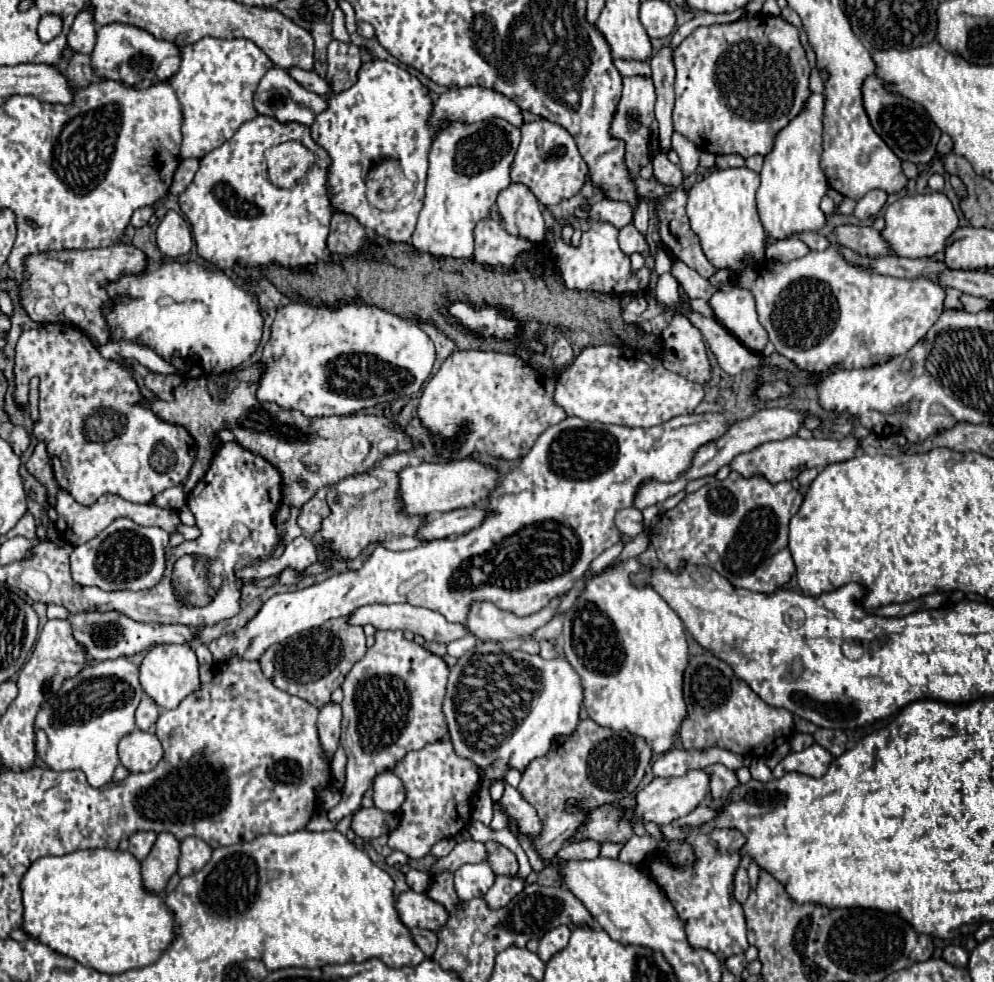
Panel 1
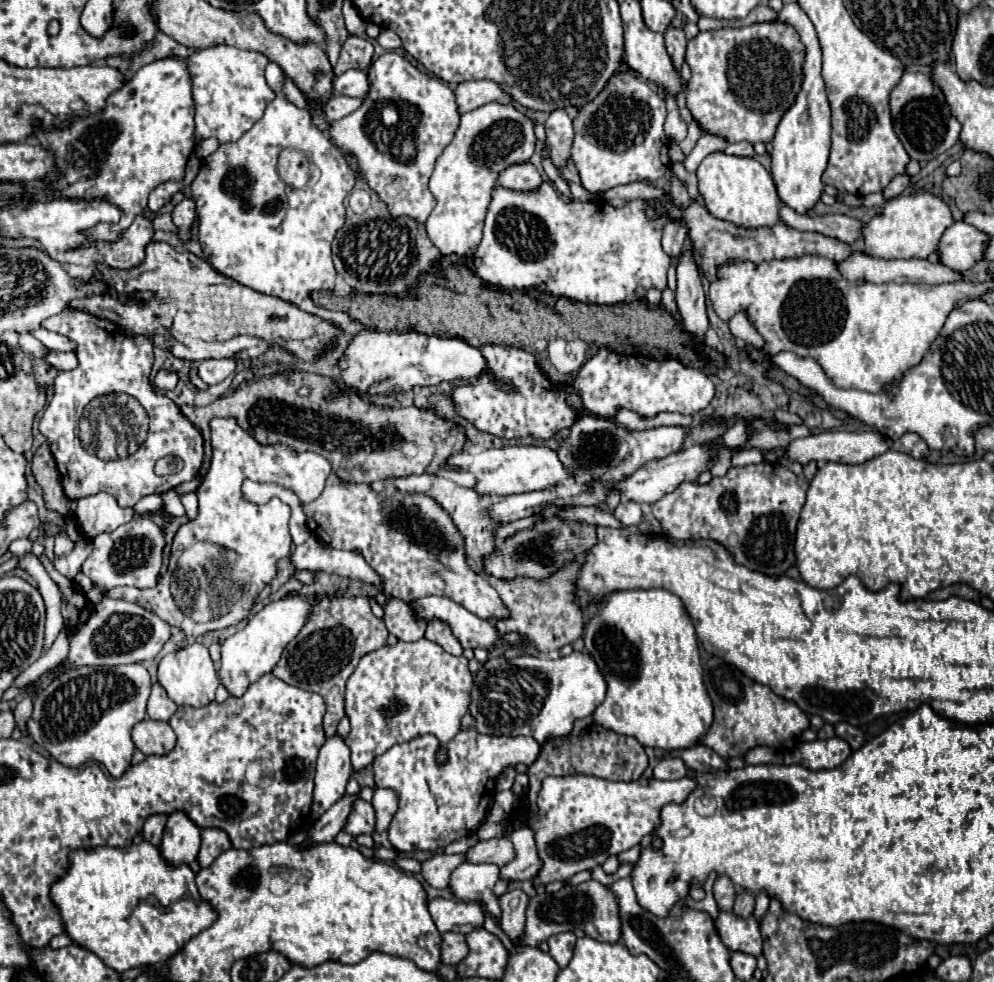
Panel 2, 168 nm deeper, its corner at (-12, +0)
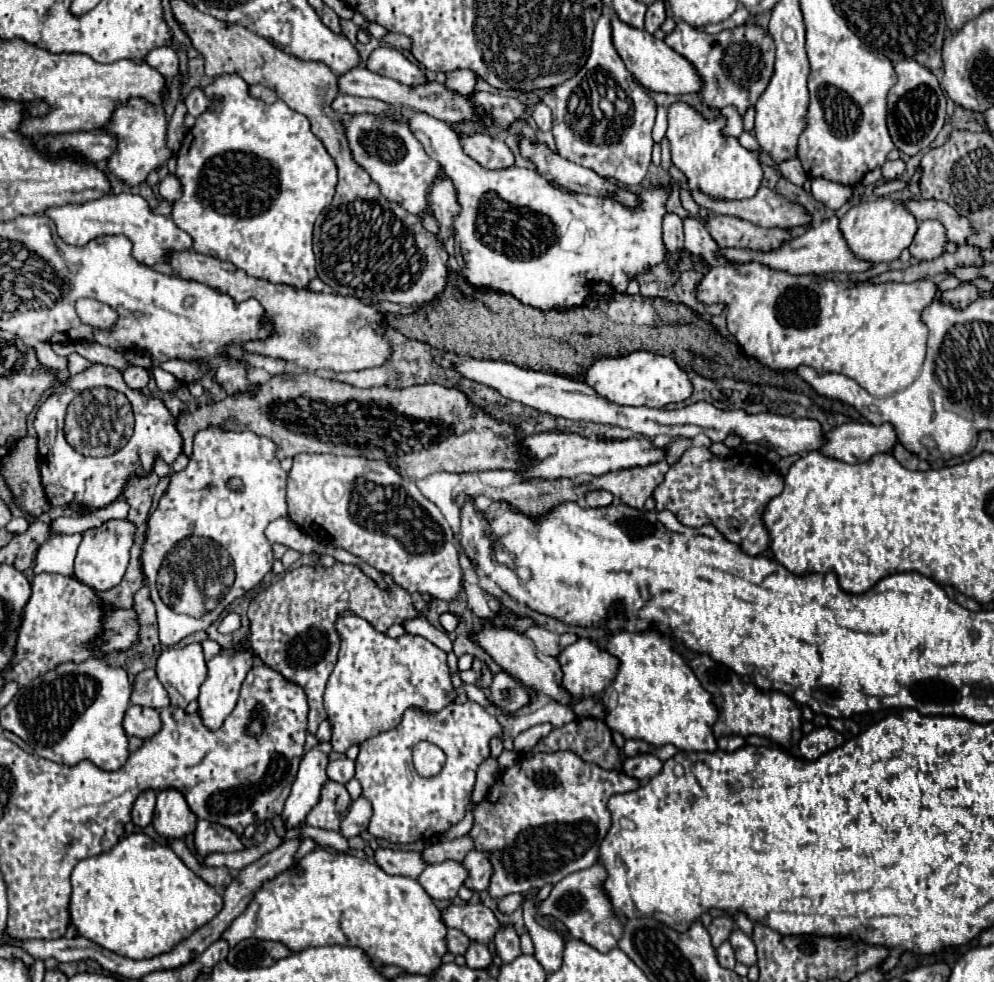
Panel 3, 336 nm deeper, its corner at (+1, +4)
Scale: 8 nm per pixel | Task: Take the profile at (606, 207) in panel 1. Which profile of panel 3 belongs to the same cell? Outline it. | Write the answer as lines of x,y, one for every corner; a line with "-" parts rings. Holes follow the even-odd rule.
715,216
707,220
711,238
723,248
751,248
751,250
775,250
791,234
781,228
761,228
747,220
733,216

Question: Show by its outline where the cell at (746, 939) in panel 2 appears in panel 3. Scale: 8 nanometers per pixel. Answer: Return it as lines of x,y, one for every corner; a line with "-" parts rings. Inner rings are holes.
735,930
731,936
729,936
729,942
735,950
735,958
737,962
745,964
745,966
753,966
757,964
757,952
755,952
755,944
749,936
745,936
741,930

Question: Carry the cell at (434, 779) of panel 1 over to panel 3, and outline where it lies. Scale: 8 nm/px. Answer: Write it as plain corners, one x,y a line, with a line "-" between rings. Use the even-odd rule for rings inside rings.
477,702
447,704
439,712
425,712
419,708
407,708
397,728
387,730
375,738
367,738
361,744
355,760
355,778
363,786
363,798
373,806
373,816
367,832
375,838
389,842
409,844
443,834
465,818
471,804
471,792
475,784
475,772
479,764
489,758
489,740
503,736
503,728
491,714
-
415,742
433,742
443,748
447,762
439,776
423,778
411,764
411,750

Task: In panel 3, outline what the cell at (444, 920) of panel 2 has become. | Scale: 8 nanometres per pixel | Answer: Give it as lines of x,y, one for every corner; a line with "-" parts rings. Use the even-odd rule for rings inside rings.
465,904
465,906
449,906
443,910
443,920
451,928
459,928
471,940
489,944
495,934
503,928
503,924
495,918
495,914
483,904

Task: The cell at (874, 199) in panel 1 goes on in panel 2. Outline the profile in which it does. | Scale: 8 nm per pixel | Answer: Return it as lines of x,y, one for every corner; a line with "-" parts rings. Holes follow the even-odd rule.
902,174
902,176
896,176
896,178
892,178
892,182
882,190
882,194
884,194
884,200
888,202
888,200
892,200
892,198
896,198
896,196
900,196
906,188
908,188
908,184
910,184
910,176
908,174

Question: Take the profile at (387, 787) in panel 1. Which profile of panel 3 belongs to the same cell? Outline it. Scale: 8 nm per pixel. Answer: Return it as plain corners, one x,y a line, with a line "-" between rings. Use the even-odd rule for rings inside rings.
363,796
359,800
355,800
347,812
347,816
341,820
341,836
345,836
347,840
353,836
359,836
367,824
371,820
371,804
367,804
367,800
363,800

